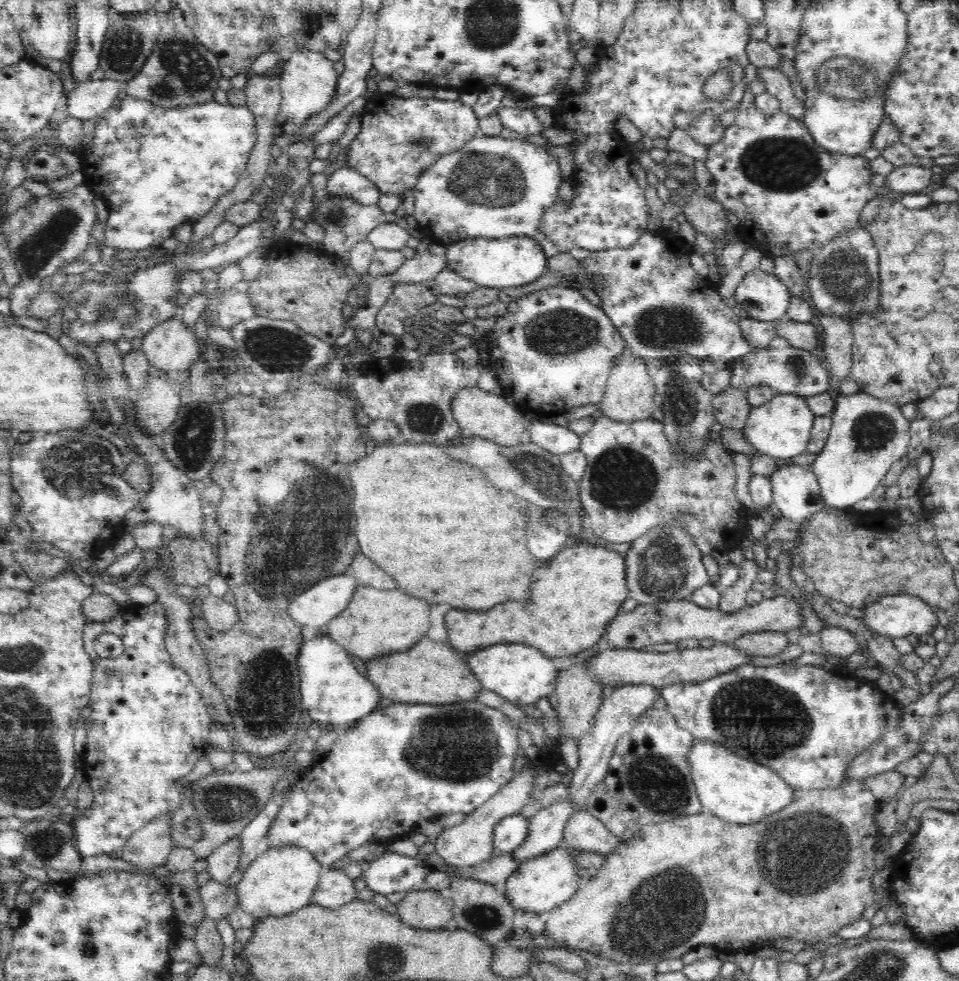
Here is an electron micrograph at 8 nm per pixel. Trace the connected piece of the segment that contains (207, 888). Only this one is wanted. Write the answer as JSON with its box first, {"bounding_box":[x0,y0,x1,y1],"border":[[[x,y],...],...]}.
{"bounding_box":[198,880,238,920],"border":[[[209,880],[198,888],[205,906],[205,916],[212,920],[224,920],[238,908],[236,887],[224,888]]]}

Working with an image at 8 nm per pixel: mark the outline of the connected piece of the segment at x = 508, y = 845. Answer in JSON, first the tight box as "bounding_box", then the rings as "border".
{"bounding_box":[493,815,529,854],"border":[[[523,815],[508,816],[495,827],[493,843],[502,854],[520,848],[528,838],[529,820]]]}

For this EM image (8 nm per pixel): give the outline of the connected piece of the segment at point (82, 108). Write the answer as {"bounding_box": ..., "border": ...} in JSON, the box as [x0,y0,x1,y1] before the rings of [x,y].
{"bounding_box":[66,79,122,121],"border":[[[88,79],[79,82],[66,100],[67,114],[81,121],[99,119],[109,108],[117,105],[122,83],[110,79]]]}

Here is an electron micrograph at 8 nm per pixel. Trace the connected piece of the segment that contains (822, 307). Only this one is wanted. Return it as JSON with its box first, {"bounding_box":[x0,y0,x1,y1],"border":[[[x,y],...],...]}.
{"bounding_box":[807,225,880,320],"border":[[[862,225],[858,229],[841,235],[832,243],[824,244],[815,254],[807,280],[807,293],[814,306],[824,315],[834,315],[851,320],[860,313],[873,313],[879,309],[880,268],[879,252],[870,232]]]}

